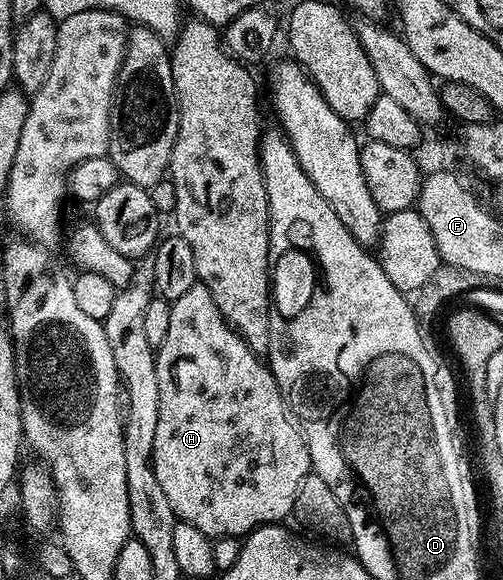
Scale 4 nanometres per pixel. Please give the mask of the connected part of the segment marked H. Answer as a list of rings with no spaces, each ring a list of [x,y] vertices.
[[[196,283],[188,287],[188,291],[180,295],[180,299],[172,302],[168,315],[168,332],[165,333],[162,342],[156,346],[154,362],[156,363],[156,383],[160,383],[160,419],[156,423],[156,439],[154,440],[154,474],[156,483],[160,483],[168,503],[172,503],[175,518],[192,523],[192,527],[200,527],[200,531],[207,533],[211,539],[219,537],[242,539],[262,525],[277,525],[285,522],[291,516],[302,481],[312,473],[310,449],[306,445],[306,438],[299,422],[296,417],[294,422],[294,417],[290,414],[285,399],[282,398],[285,397],[284,391],[271,375],[269,364],[259,354],[253,353],[244,343],[241,335],[222,318],[208,287]]]

